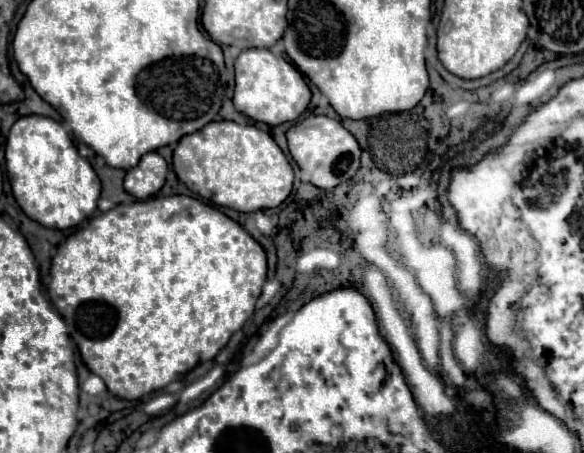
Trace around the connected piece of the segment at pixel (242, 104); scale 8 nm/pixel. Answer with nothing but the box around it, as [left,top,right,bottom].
[234,49,310,125]

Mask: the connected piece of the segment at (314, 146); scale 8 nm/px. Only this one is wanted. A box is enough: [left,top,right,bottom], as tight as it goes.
[286,115,360,189]

